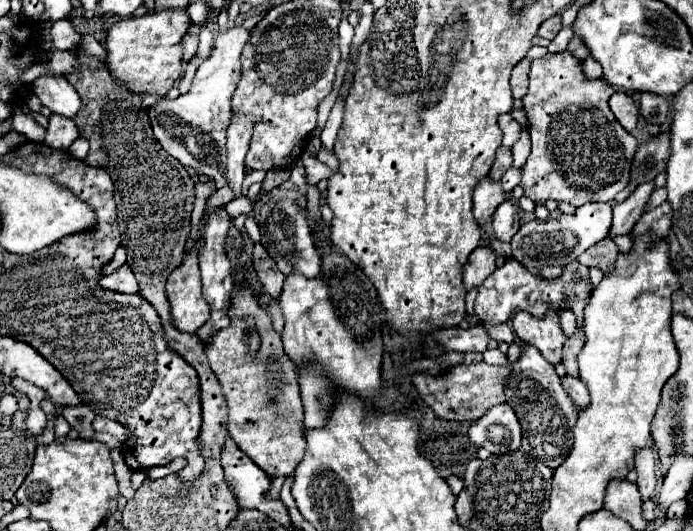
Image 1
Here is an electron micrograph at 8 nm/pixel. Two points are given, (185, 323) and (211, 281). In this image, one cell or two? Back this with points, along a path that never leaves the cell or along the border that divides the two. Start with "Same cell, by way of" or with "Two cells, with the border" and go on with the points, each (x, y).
Two cells, with the border (196, 333), (211, 316), (210, 305), (204, 300), (202, 294), (201, 272), (198, 260), (198, 248), (201, 244), (199, 239)

